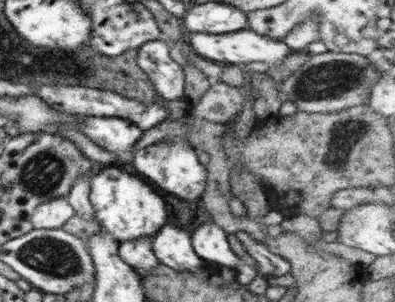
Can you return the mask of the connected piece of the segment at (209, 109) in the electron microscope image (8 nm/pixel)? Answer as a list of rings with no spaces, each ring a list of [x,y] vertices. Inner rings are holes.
[[[215,82],[202,95],[198,104],[190,106],[189,113],[210,122],[226,123],[244,108],[244,104],[246,97],[240,87]]]

